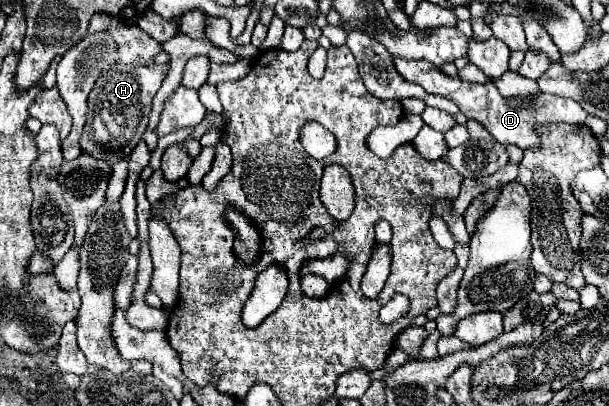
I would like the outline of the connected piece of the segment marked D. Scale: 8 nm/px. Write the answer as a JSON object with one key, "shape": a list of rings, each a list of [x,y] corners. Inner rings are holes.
{"shape":[[[394,59],[394,63],[396,63],[396,71],[406,81],[422,85],[426,93],[440,95],[454,101],[468,119],[478,119],[478,123],[482,123],[492,133],[492,137],[502,145],[516,145],[520,149],[526,149],[538,143],[538,133],[532,127],[534,123],[558,123],[558,121],[584,123],[586,121],[586,111],[582,111],[582,107],[570,99],[562,99],[562,97],[546,95],[546,93],[540,93],[534,99],[504,99],[492,81],[484,85],[468,83],[468,81],[462,81],[460,77],[448,77],[438,67],[424,61]]]}

